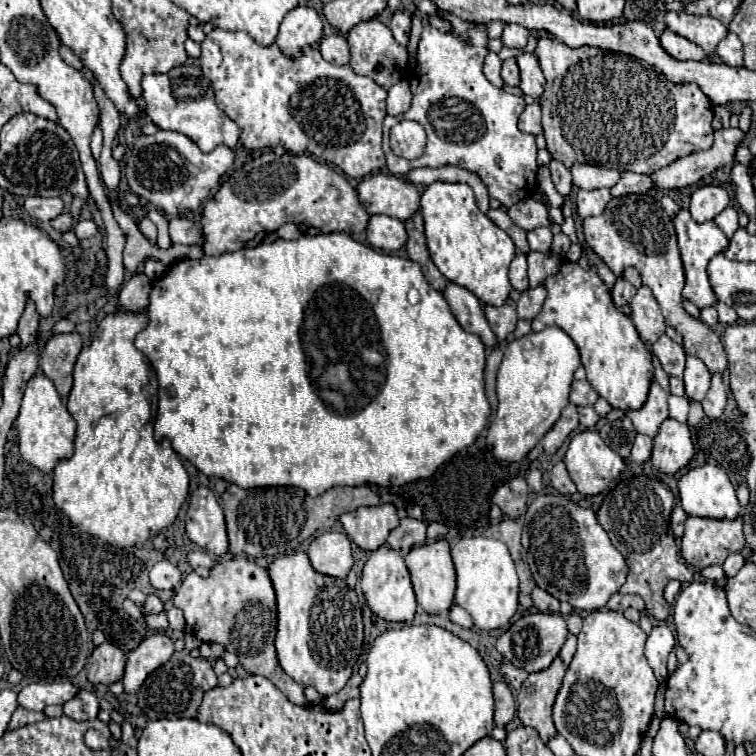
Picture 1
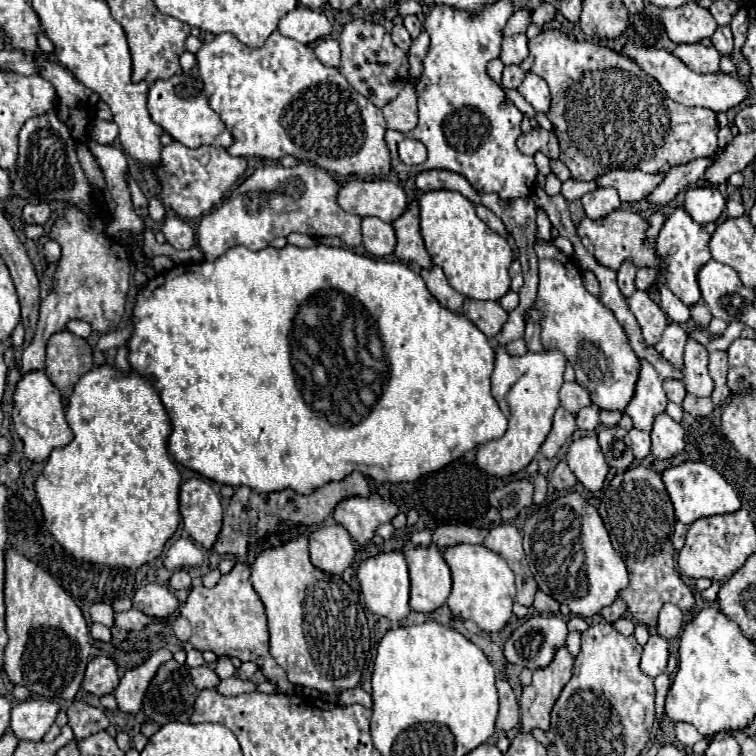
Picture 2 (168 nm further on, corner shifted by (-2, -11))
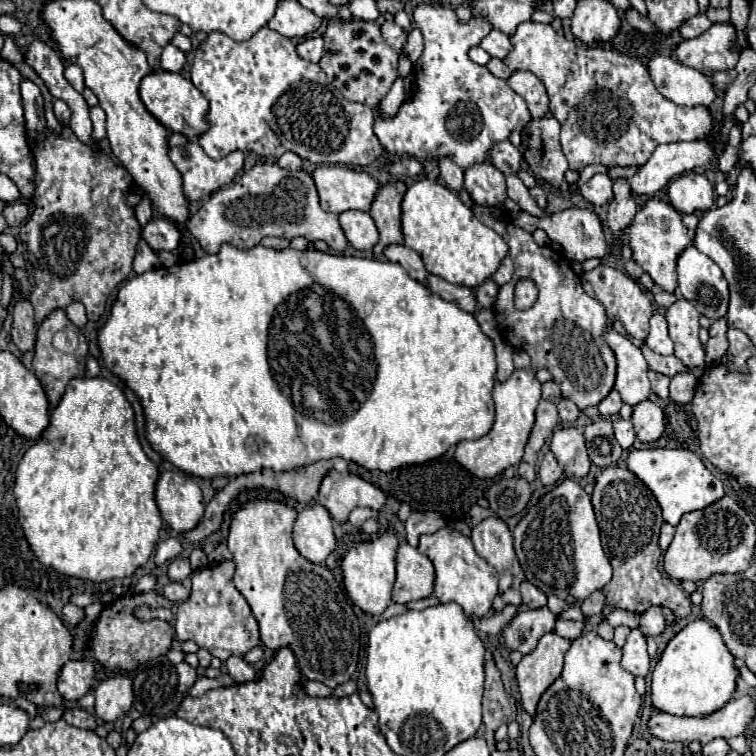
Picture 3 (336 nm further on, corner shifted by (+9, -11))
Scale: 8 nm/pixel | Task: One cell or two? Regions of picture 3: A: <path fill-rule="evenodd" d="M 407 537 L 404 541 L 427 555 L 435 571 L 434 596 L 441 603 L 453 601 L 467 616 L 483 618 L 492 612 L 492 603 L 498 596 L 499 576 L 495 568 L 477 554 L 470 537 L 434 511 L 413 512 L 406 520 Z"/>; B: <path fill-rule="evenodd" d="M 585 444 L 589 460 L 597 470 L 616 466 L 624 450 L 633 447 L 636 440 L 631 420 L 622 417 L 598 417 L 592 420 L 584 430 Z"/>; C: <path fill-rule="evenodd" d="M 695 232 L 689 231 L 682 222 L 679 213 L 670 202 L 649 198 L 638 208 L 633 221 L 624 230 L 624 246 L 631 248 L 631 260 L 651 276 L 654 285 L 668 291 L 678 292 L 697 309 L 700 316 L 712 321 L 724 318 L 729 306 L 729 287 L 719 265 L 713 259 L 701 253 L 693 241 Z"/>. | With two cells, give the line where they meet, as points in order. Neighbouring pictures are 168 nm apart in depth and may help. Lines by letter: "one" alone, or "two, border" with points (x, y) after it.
A: two, border (449, 523), (432, 532), (424, 533), (417, 540), (416, 546)
B: two, border (613, 417), (611, 425), (614, 438), (624, 449)
C: two, border (692, 244), (690, 243), (676, 257), (677, 290)

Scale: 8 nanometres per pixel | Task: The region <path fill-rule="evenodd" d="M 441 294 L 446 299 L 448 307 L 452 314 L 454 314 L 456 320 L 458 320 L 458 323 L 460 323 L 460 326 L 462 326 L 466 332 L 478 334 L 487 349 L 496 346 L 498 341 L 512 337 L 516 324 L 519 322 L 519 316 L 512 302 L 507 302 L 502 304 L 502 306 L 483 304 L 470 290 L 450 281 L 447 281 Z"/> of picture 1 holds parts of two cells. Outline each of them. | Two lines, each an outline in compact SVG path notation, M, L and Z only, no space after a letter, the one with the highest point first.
M447 281L441 294L446 299L452 314L466 332L478 334L487 349L496 346L498 340L488 325L484 310L482 310L483 303L478 300L478 297L464 286L450 281Z
M507 302L502 306L483 304L482 310L498 341L512 337L516 324L519 322L519 316L512 302Z

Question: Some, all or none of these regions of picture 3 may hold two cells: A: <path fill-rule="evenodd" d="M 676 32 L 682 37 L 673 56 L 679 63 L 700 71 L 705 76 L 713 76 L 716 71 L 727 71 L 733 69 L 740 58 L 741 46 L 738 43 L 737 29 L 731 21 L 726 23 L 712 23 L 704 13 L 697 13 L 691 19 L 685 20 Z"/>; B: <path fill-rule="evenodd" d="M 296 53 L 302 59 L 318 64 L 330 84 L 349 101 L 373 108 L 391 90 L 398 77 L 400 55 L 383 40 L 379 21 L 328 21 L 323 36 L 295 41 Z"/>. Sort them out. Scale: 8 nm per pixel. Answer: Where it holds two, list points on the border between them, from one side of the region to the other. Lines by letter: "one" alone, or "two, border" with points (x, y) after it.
A: two, border (712, 23), (697, 36), (682, 40)
B: two, border (322, 36), (323, 47), (318, 64)

